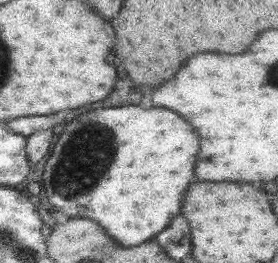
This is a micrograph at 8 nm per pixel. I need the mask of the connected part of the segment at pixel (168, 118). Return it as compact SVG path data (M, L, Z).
M124 106L124 108L102 108L102 110L94 110L94 112L86 112L82 116L78 116L74 122L70 122L64 132L60 132L60 140L56 140L56 156L48 159L44 172L44 196L48 196L48 204L52 204L52 208L56 208L56 212L64 212L70 218L90 218L94 222L98 222L110 238L114 238L114 242L118 242L120 246L138 246L150 238L154 238L158 232L162 232L168 222L180 214L180 198L184 188L188 186L188 180L192 178L192 170L196 164L196 152L198 152L198 140L196 140L196 132L186 126L186 122L164 108L148 108L142 110L138 106Z

